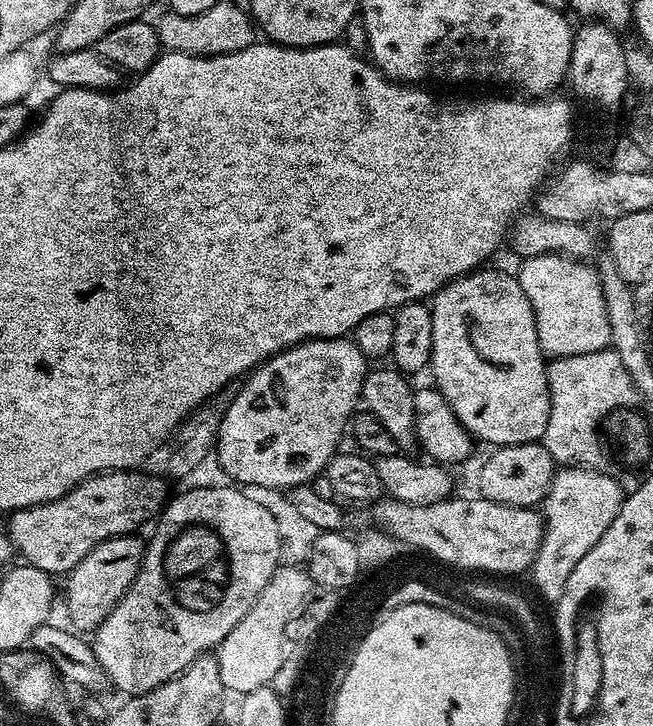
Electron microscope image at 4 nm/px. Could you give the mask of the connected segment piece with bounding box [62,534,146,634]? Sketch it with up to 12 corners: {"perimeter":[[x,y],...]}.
{"perimeter":[[103,540],[67,573],[62,600],[80,634],[128,592],[145,541]]}

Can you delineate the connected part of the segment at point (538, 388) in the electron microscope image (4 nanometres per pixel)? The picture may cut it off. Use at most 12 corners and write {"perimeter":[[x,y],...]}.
{"perimeter":[[519,279],[431,297],[430,373],[473,441],[543,441],[548,369]]}

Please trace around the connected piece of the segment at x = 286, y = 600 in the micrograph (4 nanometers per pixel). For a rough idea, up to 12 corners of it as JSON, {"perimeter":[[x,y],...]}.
{"perimeter":[[277,567],[215,649],[227,690],[269,687],[288,626],[314,592],[303,567]]}

